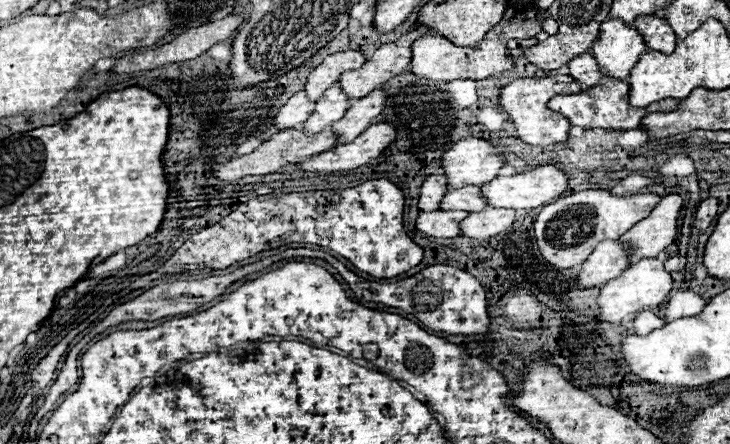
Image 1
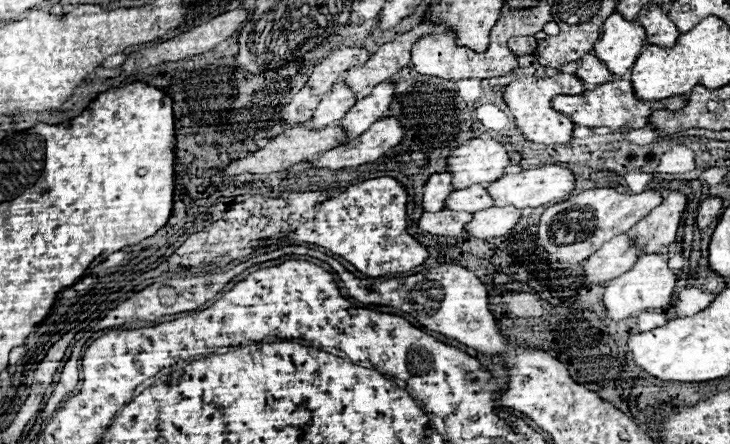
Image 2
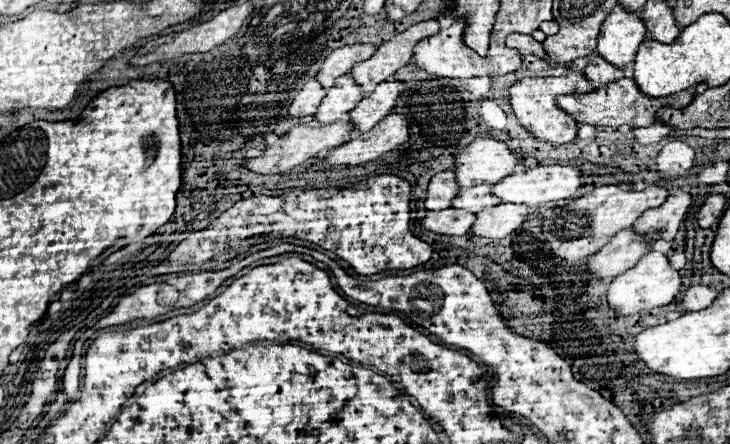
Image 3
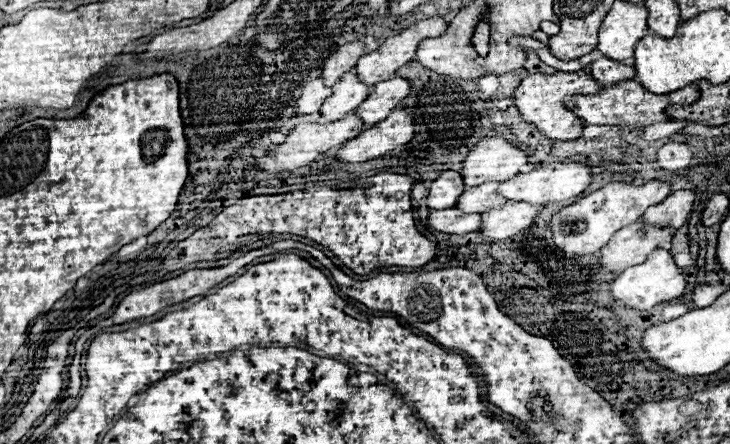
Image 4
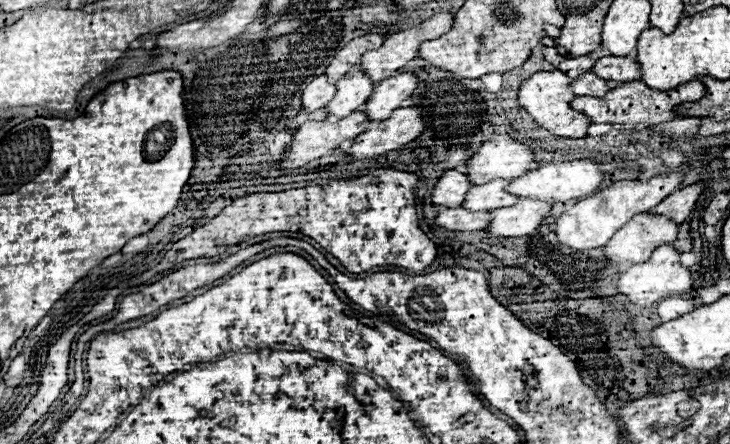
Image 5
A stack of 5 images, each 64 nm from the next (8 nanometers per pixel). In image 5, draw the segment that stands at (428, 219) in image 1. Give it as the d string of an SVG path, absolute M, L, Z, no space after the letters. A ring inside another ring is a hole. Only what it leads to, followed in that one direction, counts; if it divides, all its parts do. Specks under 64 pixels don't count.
M466 208L458 210L442 210L436 216L436 224L444 226L448 230L460 230L460 232L474 232L474 230L488 230L490 226L490 212L472 212Z

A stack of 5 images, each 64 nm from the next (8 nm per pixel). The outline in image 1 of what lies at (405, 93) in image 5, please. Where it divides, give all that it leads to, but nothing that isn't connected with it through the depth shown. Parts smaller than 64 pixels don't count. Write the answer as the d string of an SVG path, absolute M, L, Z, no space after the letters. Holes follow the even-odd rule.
M376 88L366 98L356 100L348 108L348 114L344 114L344 118L340 122L332 124L332 130L338 134L340 144L352 142L356 136L360 136L372 124L372 118L380 116L380 112L384 110L386 98L388 98L386 90L384 88Z

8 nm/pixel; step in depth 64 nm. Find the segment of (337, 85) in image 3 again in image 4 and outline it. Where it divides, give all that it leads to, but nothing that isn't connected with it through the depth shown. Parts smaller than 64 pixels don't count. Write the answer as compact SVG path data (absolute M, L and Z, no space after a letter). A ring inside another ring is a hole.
M346 72L334 86L334 94L324 102L320 114L326 122L336 122L346 114L354 112L370 94L370 86L366 86L354 72Z

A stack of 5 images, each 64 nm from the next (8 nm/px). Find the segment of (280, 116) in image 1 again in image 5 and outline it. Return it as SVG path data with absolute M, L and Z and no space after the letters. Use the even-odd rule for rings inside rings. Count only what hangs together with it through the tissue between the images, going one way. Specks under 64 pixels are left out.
M322 74L306 86L304 96L302 96L302 104L306 110L318 110L318 108L324 108L332 100L334 94L336 94L336 86L328 84L326 74Z

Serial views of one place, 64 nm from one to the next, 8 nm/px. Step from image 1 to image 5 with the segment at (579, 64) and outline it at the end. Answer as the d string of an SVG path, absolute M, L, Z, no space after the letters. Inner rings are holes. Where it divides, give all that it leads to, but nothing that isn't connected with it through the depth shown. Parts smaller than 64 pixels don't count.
M604 56L596 62L592 68L594 74L600 74L600 78L612 80L612 82L632 82L640 80L640 64L636 58L614 58L614 56Z

